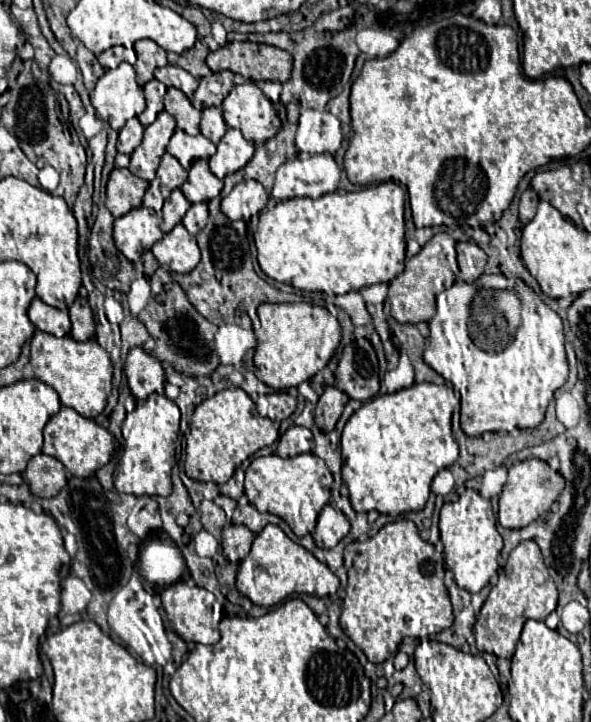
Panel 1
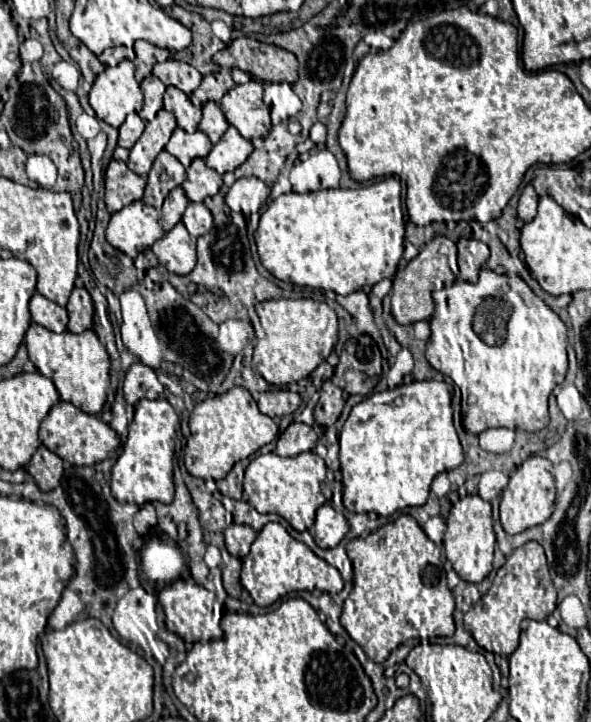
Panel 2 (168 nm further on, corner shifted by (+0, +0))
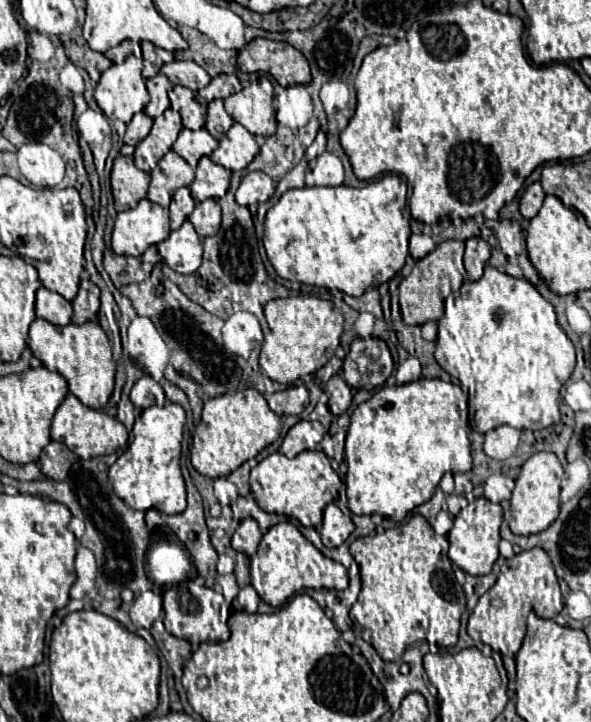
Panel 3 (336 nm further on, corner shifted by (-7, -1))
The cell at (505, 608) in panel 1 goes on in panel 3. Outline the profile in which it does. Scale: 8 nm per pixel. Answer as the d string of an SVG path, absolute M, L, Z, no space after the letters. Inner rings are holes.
M531 548L525 552L515 554L501 566L501 574L493 588L489 588L477 602L469 618L469 636L473 638L475 632L479 634L483 644L489 644L495 652L503 654L517 654L525 634L527 614L535 610L541 618L555 618L563 610L563 596L559 590L559 582L551 560L543 548Z

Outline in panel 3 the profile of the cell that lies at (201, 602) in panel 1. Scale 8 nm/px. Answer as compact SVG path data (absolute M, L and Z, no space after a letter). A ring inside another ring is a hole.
M234 574L220 575L218 583L221 589L214 590L205 585L205 578L198 576L187 580L179 586L165 590L163 594L163 612L165 612L165 630L177 638L199 646L201 642L223 642L229 639L228 619L231 614L232 601L240 588Z

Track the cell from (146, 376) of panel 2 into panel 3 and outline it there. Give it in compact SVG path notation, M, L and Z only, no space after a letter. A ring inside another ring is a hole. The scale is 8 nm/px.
M143 376L141 380L135 382L135 386L131 390L131 402L137 408L163 406L165 404L165 392L151 376Z

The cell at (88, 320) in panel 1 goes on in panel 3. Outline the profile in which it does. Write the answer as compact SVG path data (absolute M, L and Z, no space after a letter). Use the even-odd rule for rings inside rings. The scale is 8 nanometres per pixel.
M81 280L79 286L79 294L75 296L73 304L73 324L85 324L91 320L97 320L97 312L99 312L99 288L91 282L91 280Z

